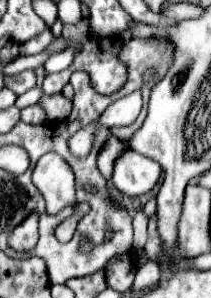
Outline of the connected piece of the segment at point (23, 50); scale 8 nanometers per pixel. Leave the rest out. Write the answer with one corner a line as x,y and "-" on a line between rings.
43,31
43,33
39,33
37,37
29,39
27,43
21,43
21,45
19,45
19,55
37,55
37,53
41,53
51,41
53,41
53,35

